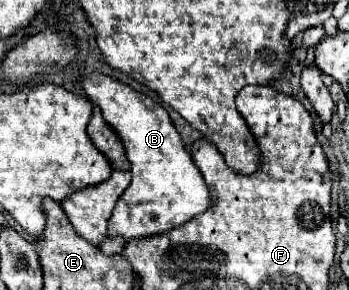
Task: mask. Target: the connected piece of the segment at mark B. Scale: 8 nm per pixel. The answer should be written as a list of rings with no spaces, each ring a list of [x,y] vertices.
[[[103,73],[81,77],[75,81],[75,87],[83,89],[85,97],[101,109],[103,119],[119,135],[131,163],[131,185],[123,191],[109,217],[109,235],[133,239],[163,233],[191,221],[211,205],[205,179],[193,165],[189,151],[183,147],[177,129],[161,105]]]

